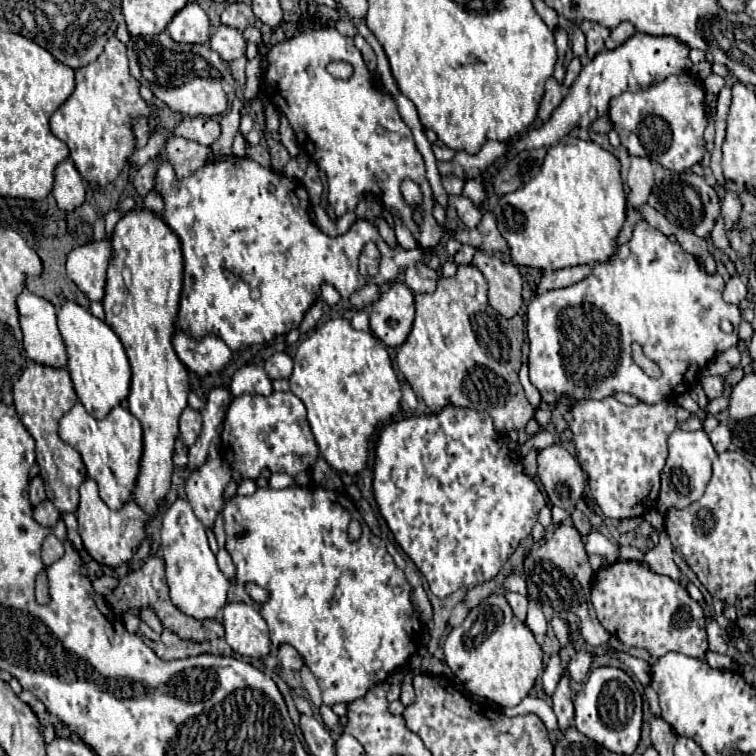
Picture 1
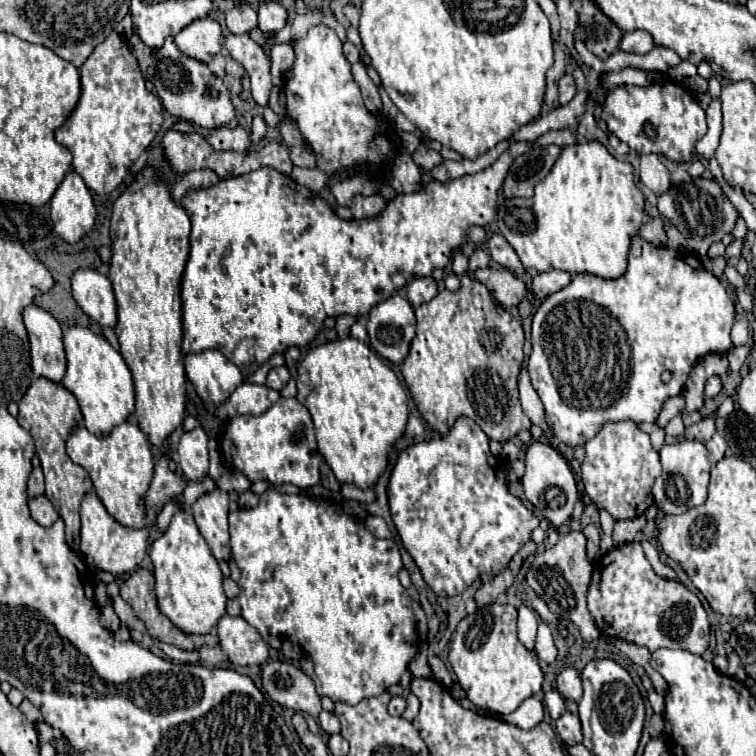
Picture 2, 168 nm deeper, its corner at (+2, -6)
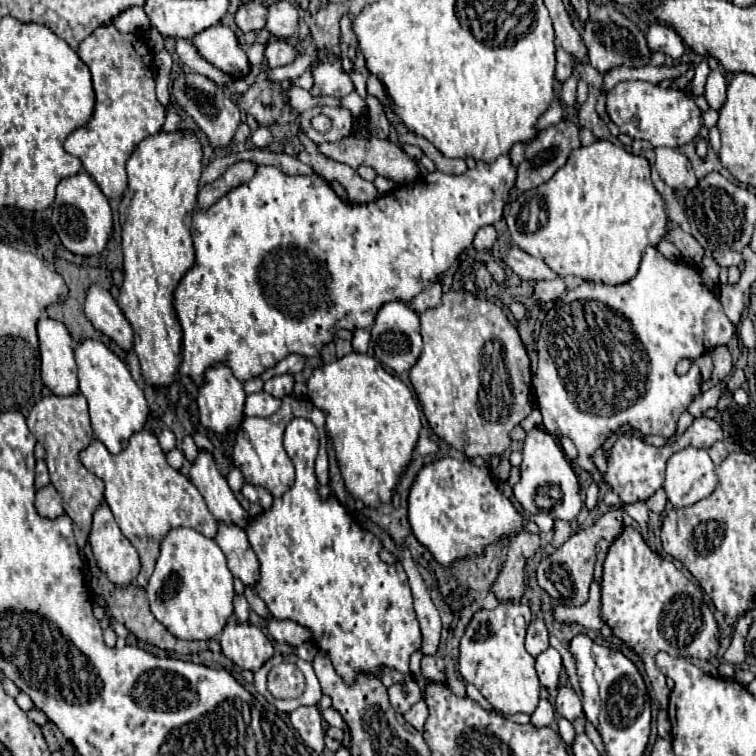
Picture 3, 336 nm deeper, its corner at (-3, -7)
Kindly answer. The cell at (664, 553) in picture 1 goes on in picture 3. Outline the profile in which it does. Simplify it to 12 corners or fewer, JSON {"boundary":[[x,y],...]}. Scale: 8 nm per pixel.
{"boundary":[[684,447],[666,463],[674,507],[706,499],[718,479],[706,449]]}

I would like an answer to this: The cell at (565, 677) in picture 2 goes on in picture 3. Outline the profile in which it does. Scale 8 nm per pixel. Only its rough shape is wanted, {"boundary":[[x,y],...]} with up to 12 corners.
{"boundary":[[560,687],[556,713],[568,721],[582,715],[580,697]]}

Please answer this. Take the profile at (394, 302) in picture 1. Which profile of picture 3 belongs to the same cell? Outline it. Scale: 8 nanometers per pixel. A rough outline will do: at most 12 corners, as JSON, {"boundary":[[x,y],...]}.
{"boundary":[[384,303],[372,327],[374,357],[394,373],[420,357],[418,315]]}

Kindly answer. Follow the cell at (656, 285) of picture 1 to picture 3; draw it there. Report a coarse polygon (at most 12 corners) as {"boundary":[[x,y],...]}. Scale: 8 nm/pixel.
{"boundary":[[648,247],[634,279],[548,311],[532,379],[582,471],[620,425],[670,437],[676,363],[736,327]]}

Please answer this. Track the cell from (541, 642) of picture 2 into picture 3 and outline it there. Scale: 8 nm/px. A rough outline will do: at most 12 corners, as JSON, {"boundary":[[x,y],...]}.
{"boundary":[[554,647],[536,657],[540,685],[558,687],[562,657]]}

